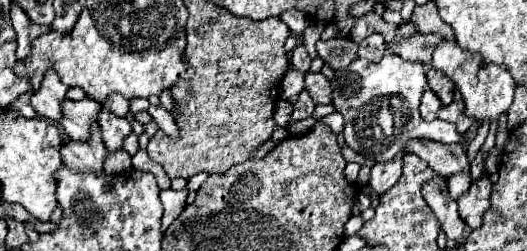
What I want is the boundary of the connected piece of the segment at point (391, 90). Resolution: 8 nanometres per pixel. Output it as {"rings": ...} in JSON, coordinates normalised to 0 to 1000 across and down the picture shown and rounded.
{"rings":[[[731,207],[719,255],[677,231],[658,271],[636,287],[628,359],[632,422],[655,470],[655,566],[708,645],[742,645],[776,550],[837,566],[871,566],[879,550],[860,494],[806,486],[795,462],[795,398],[810,359],[806,271],[799,247],[772,247],[742,207]]]}

